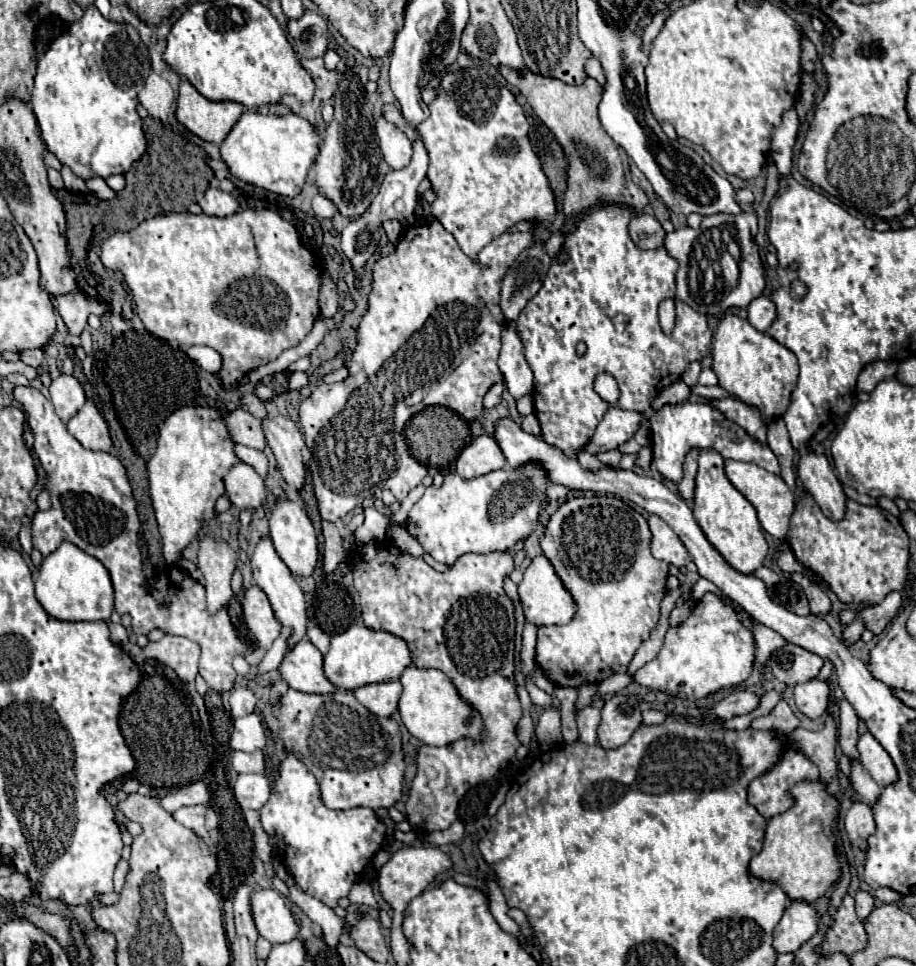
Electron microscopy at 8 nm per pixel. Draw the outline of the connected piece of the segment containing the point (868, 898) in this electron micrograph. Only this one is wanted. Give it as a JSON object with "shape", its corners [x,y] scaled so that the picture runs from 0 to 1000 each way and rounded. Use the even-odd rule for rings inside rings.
{"shape":[[[938,922],[938,924],[933,927],[933,941],[936,941],[936,949],[938,949],[940,953],[944,953],[944,951],[951,947],[951,943],[955,941],[955,931],[953,931],[953,927],[947,924],[947,922]]]}

